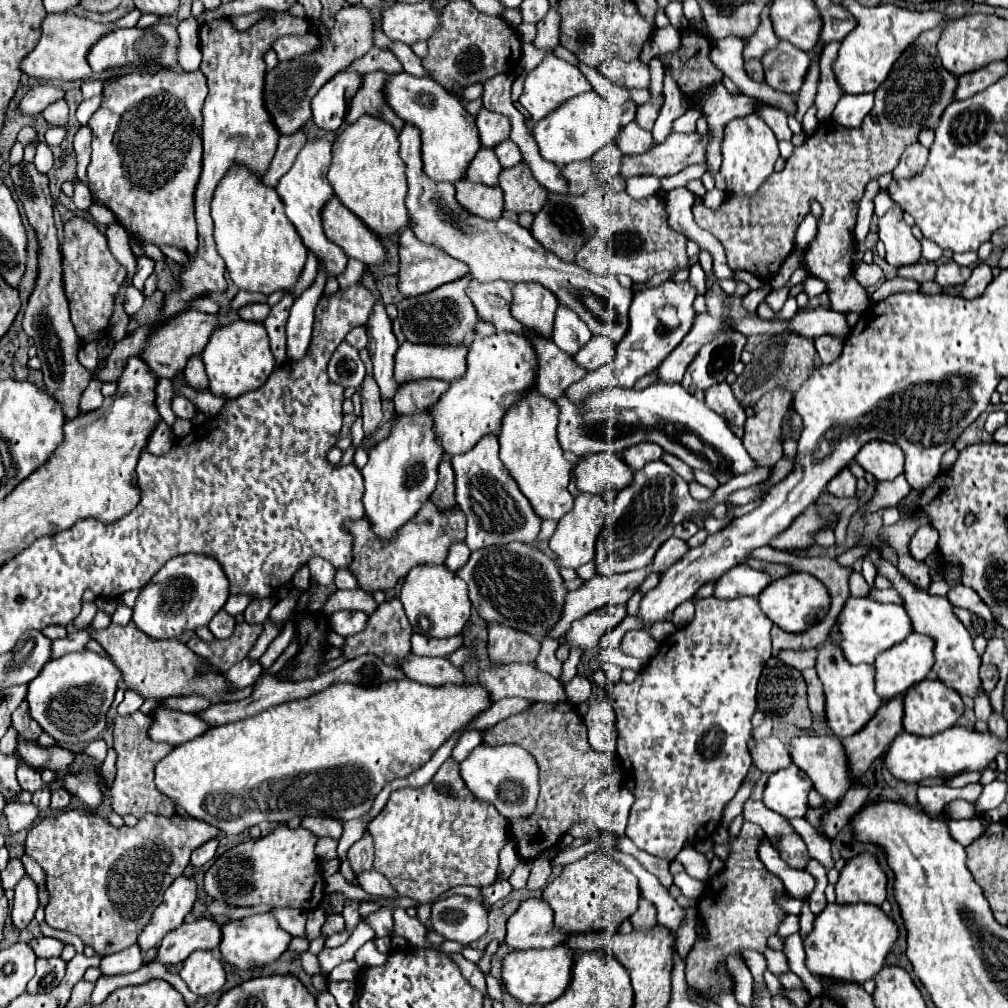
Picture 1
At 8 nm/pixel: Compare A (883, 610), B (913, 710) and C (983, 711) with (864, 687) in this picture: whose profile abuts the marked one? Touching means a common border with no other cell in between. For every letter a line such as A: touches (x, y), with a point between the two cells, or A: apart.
A: touches (845, 656)
B: apart
C: apart

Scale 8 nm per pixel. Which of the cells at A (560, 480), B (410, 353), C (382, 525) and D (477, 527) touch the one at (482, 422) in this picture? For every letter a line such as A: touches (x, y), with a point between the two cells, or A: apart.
A: touches (510, 406)
B: touches (465, 367)
C: touches (434, 432)
D: touches (474, 444)

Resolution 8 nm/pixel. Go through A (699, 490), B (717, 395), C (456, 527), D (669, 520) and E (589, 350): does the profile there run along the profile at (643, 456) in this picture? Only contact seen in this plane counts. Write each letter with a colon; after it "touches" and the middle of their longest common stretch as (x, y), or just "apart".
A: apart
B: apart
C: apart
D: touches (647, 463)
E: apart

